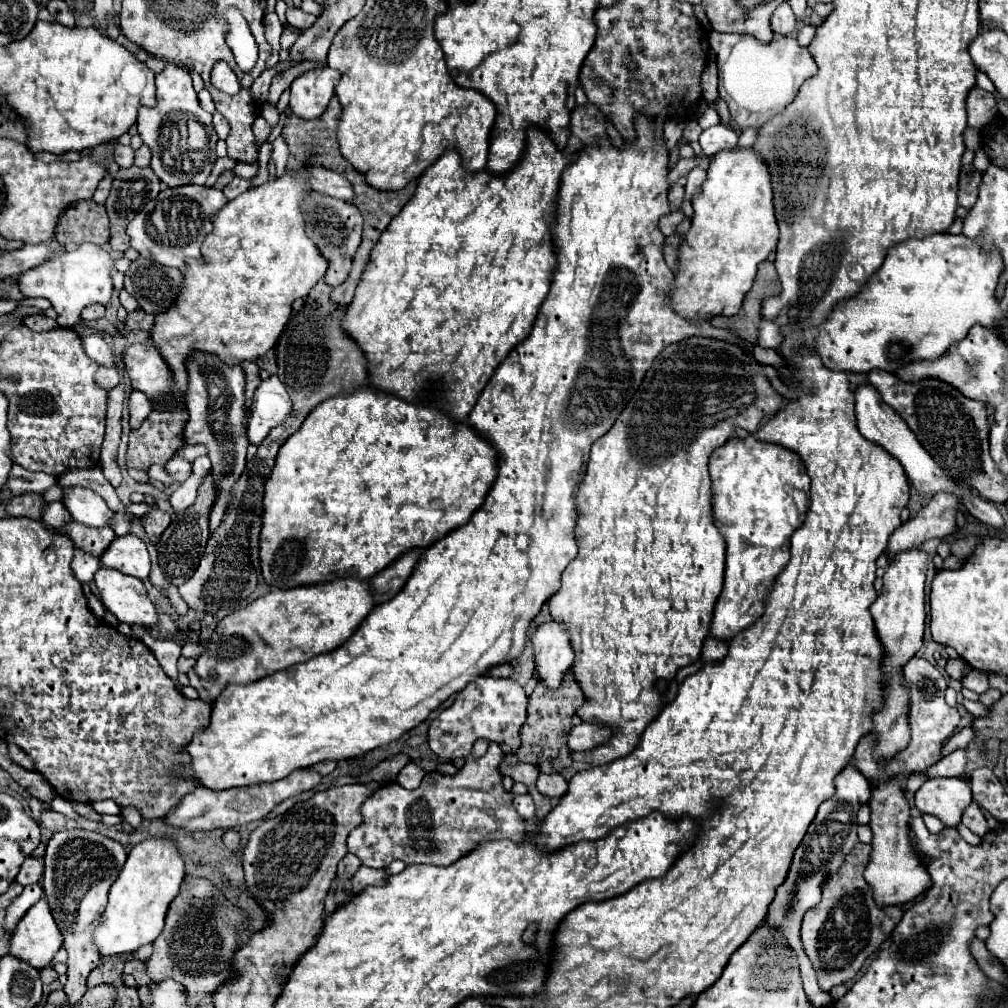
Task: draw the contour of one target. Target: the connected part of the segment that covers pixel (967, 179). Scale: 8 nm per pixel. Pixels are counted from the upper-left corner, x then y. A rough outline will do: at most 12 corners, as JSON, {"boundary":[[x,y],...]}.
{"boundary":[[965,169],[959,179],[959,205],[973,207],[981,173]]}

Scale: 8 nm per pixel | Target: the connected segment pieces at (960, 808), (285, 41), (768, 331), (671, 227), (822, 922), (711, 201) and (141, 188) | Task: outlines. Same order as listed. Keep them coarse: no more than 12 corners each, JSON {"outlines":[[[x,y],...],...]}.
{"outlines":[[[957,777],[927,779],[915,807],[957,827],[973,797]],[[287,27],[281,35],[281,49],[289,49],[301,29]],[[781,315],[775,323],[761,319],[759,345],[777,349],[781,343],[779,325],[787,321]],[[673,211],[659,221],[661,231],[669,237],[675,233],[685,215]],[[857,843],[809,909],[801,941],[821,991],[857,975],[905,905],[879,907]],[[753,147],[711,157],[673,309],[735,315],[779,241]],[[151,167],[119,169],[105,209],[111,247],[125,251],[127,223],[161,191]]]}

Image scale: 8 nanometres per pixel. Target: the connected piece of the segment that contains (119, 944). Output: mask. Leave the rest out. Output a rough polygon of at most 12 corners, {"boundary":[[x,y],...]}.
{"boundary":[[171,839],[131,849],[95,945],[131,953],[163,931],[185,879]]}

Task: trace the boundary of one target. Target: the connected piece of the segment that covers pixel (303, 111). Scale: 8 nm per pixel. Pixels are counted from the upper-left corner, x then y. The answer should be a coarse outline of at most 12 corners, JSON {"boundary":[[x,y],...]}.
{"boundary":[[317,67],[291,83],[289,109],[311,121],[323,115],[339,71]]}

